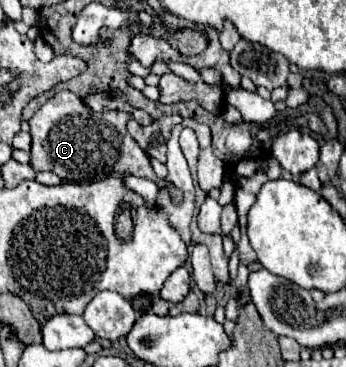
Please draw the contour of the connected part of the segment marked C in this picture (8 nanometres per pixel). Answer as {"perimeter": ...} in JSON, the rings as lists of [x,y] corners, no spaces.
{"perimeter":[[[62,90],[44,102],[30,118],[30,166],[36,172],[50,170],[68,182],[94,182],[94,178],[104,178],[108,174],[136,174],[166,188],[166,180],[154,174],[146,152],[126,132],[128,120],[130,114],[126,112],[96,114],[80,100],[80,96]]]}

